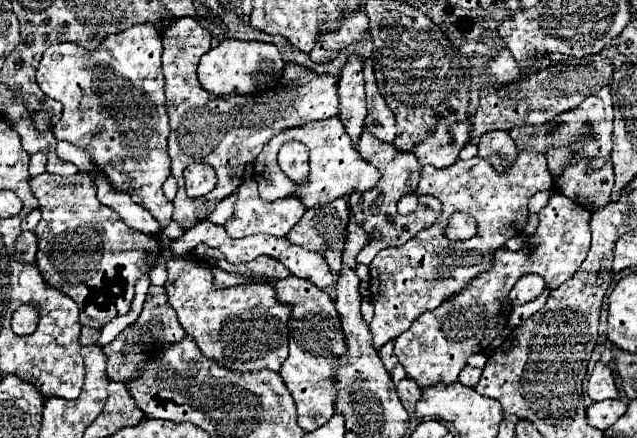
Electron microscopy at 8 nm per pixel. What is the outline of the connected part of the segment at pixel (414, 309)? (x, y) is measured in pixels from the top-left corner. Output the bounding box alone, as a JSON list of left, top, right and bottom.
[368,149,552,351]

